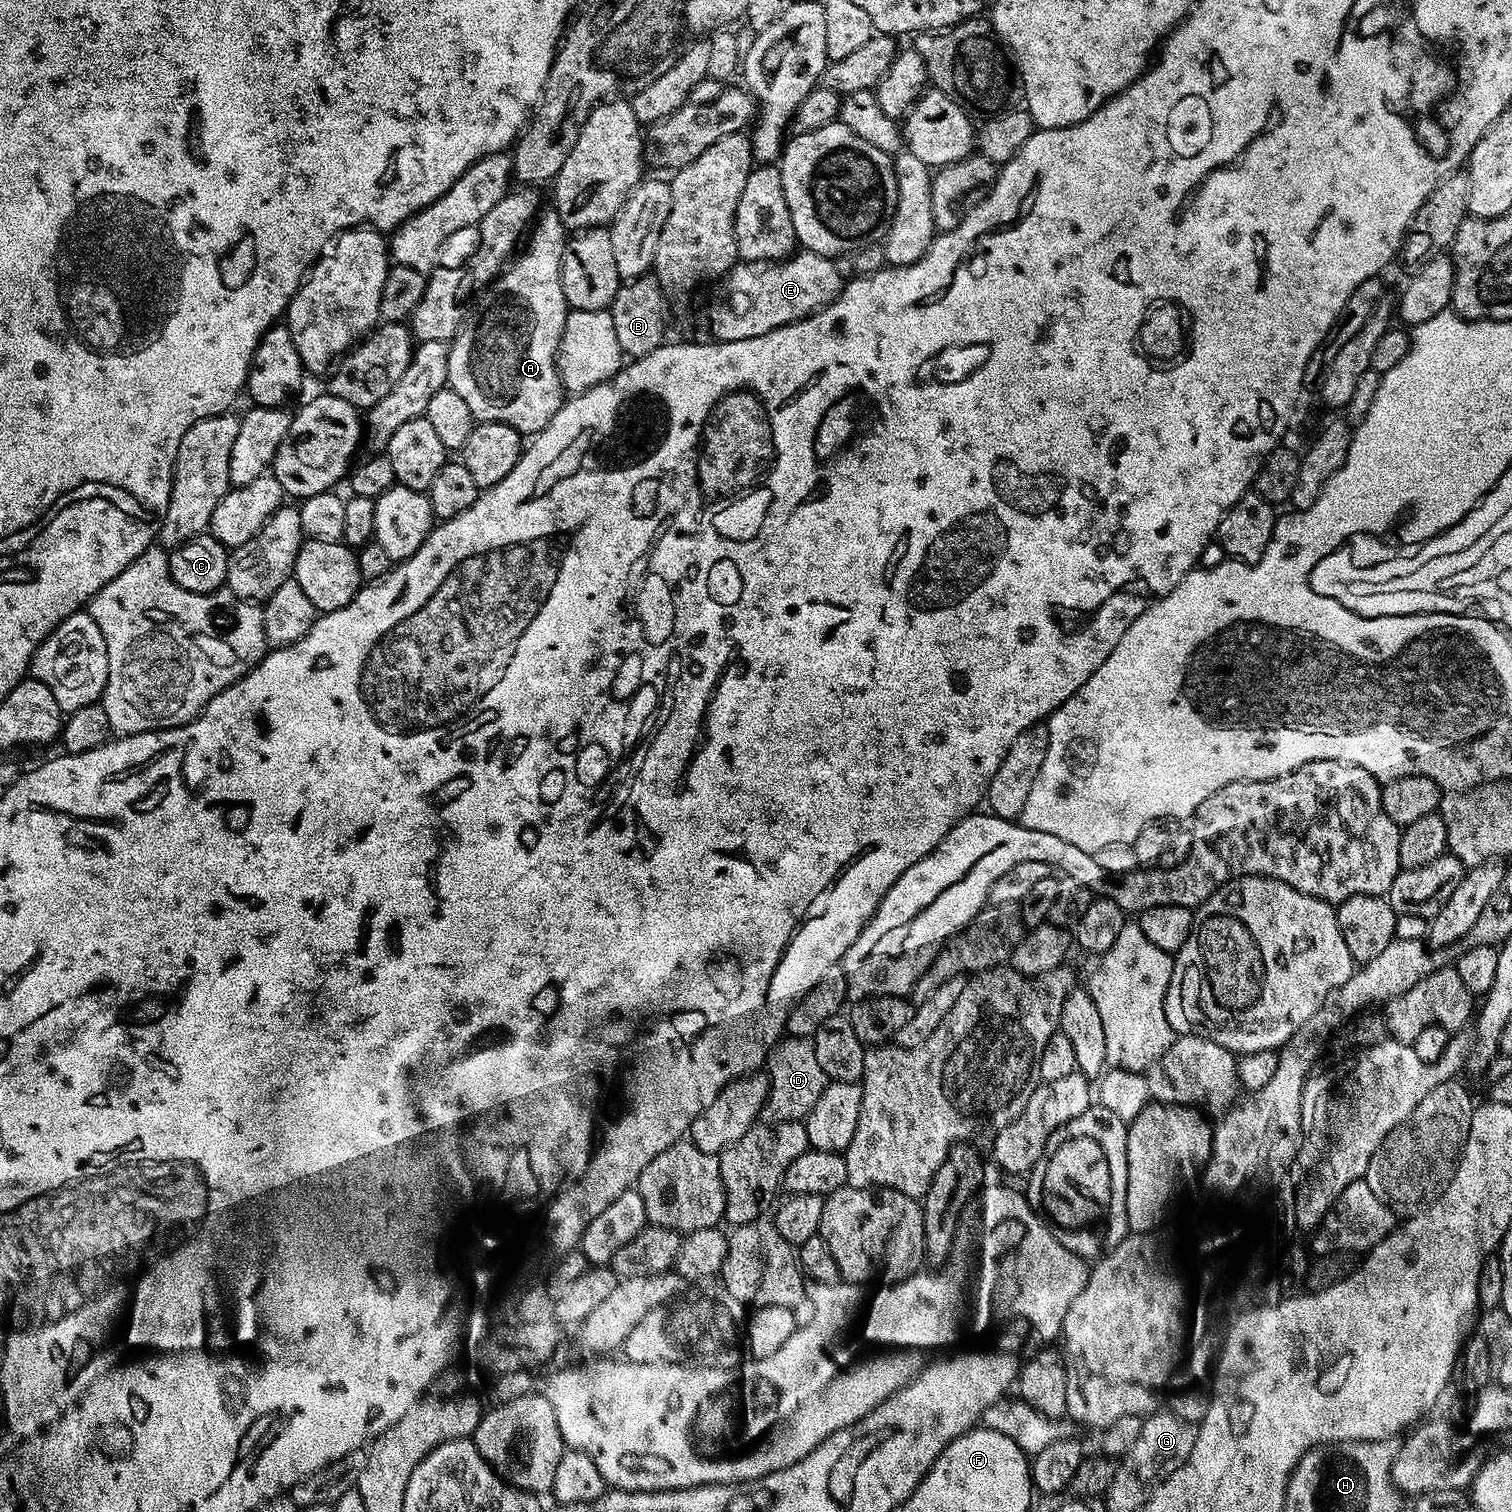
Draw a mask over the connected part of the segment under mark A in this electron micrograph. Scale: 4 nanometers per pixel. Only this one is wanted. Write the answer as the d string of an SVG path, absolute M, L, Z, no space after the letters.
M552 206L545 207L535 217L526 243L513 255L504 271L484 289L476 317L469 319L448 344L447 387L465 400L476 422L502 422L514 426L521 434L541 432L558 414L566 399L566 389L560 382L556 355L570 311L562 294L562 254L570 239L562 219Z

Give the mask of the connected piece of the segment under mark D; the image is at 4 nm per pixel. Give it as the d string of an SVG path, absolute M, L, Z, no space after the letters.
M785 1035L777 1040L775 1046L768 1051L766 1075L768 1097L760 1111L760 1120L766 1124L807 1120L810 1110L814 1110L818 1098L822 1098L830 1083L826 1070L822 1070L818 1062L814 1039L810 1036Z

